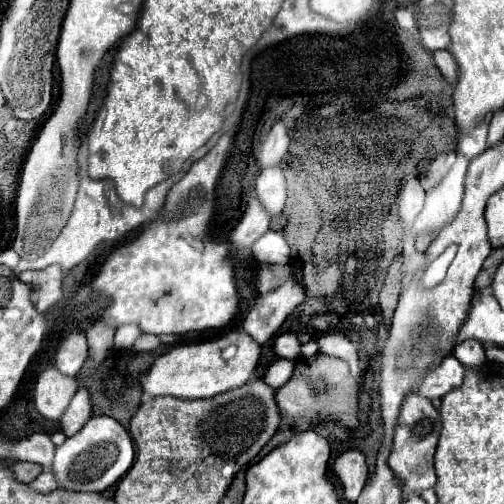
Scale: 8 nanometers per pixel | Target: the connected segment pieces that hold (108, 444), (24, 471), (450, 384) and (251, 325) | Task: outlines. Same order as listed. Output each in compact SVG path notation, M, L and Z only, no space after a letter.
M93 416L77 434L57 448L53 474L61 488L77 492L103 492L131 468L133 454L131 436L117 420L109 416Z
M17 462L17 464L13 464L11 470L13 470L15 478L25 484L33 482L33 478L37 478L43 472L43 468L39 464L27 464L27 462Z
M449 354L435 368L431 368L427 372L427 376L421 380L421 384L417 388L417 394L421 394L423 398L429 398L429 400L441 398L463 382L463 374L465 374L465 368L461 368L457 358Z
M297 282L283 284L279 290L269 294L261 294L253 308L249 310L247 318L243 320L241 328L259 344L265 344L285 322L285 318L299 306L305 298L303 288Z

